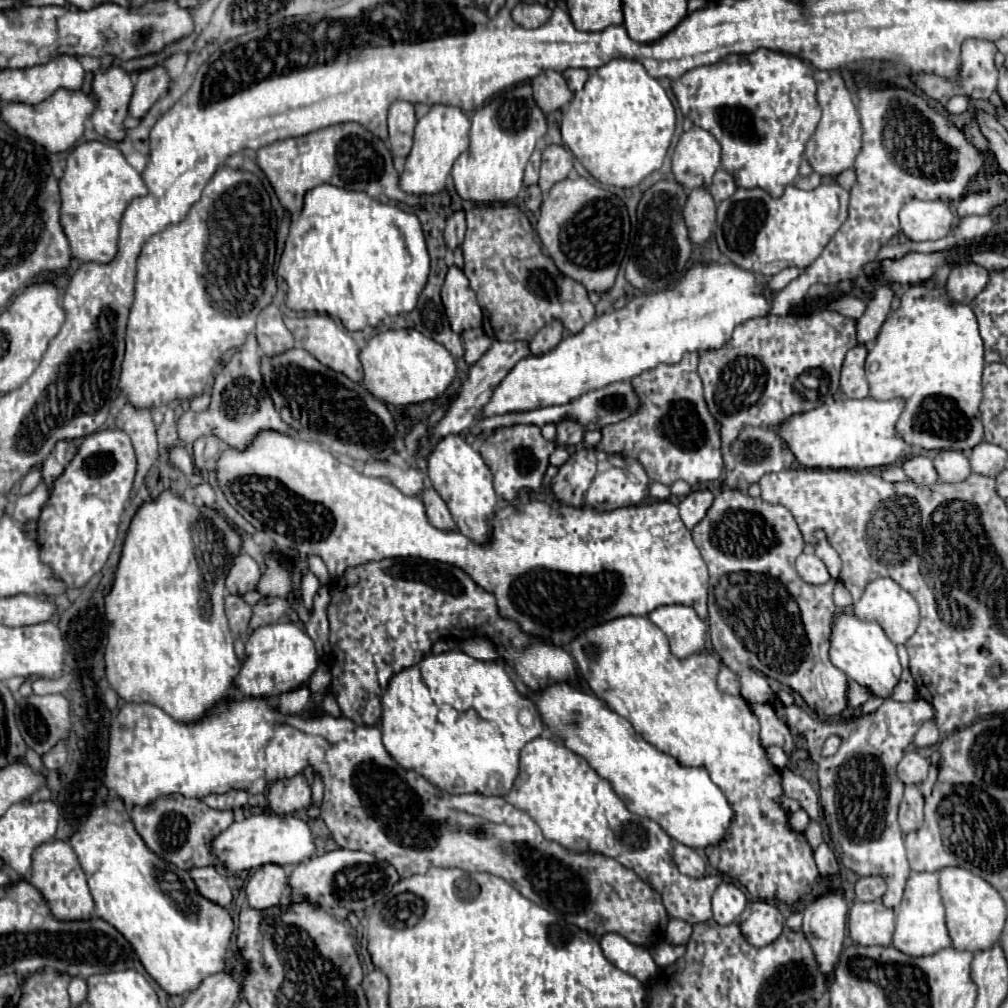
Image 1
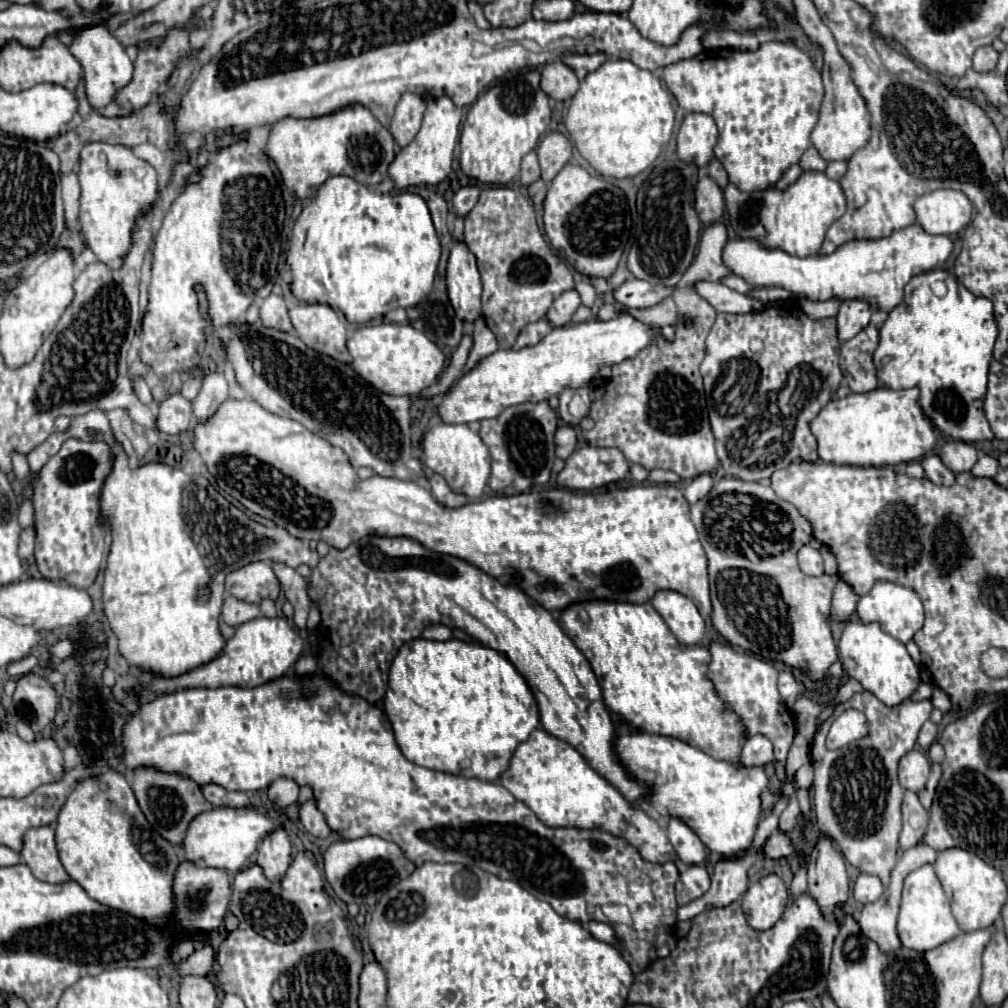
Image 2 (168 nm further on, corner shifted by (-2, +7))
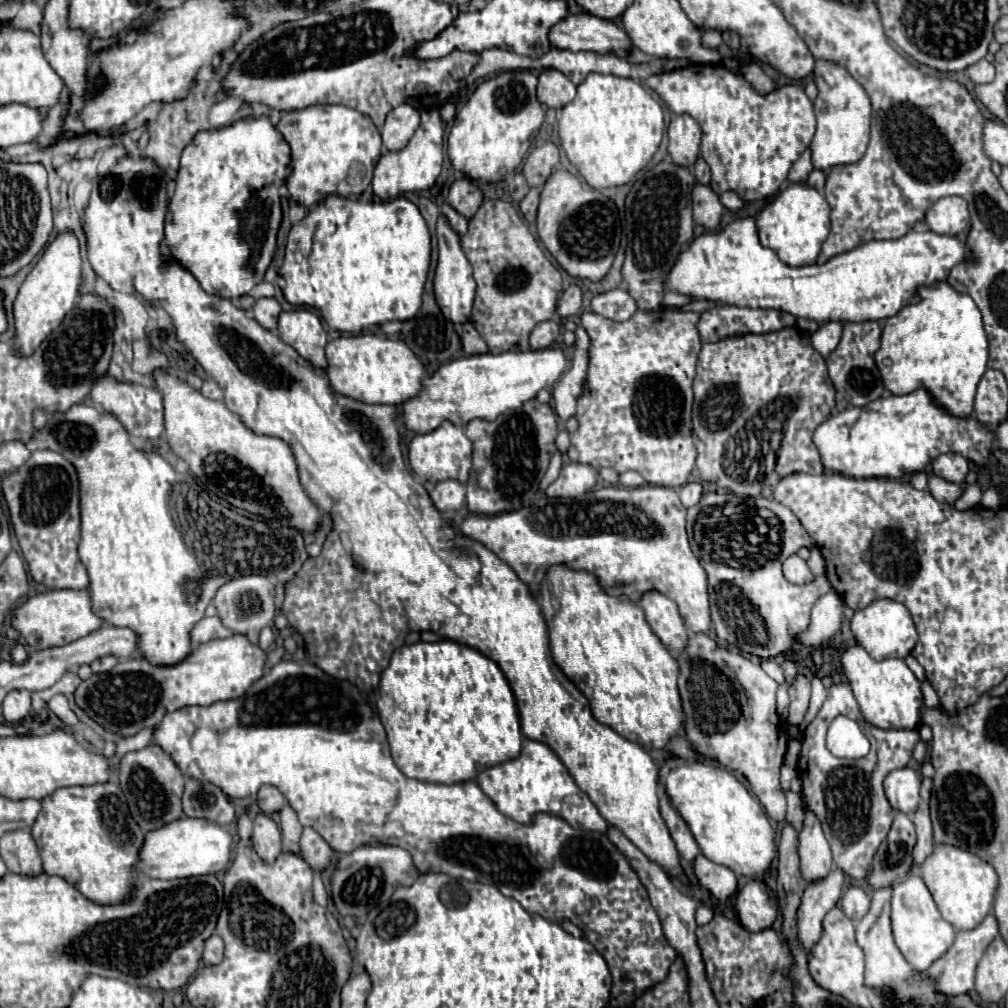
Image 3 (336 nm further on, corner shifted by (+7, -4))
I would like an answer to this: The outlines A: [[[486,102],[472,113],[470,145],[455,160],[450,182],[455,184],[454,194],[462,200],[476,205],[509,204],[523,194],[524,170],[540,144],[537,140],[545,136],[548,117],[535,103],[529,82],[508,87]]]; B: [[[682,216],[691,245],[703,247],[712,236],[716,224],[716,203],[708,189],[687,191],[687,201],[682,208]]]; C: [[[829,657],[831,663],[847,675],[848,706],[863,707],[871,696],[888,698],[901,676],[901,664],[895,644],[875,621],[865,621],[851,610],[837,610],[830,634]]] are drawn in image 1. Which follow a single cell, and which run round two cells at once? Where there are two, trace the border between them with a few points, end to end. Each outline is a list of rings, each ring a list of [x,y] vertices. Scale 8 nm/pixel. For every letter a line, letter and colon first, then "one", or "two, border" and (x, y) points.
A: one
B: one
C: two, border (848, 681), (853, 679), (860, 685), (864, 685), (873, 694)

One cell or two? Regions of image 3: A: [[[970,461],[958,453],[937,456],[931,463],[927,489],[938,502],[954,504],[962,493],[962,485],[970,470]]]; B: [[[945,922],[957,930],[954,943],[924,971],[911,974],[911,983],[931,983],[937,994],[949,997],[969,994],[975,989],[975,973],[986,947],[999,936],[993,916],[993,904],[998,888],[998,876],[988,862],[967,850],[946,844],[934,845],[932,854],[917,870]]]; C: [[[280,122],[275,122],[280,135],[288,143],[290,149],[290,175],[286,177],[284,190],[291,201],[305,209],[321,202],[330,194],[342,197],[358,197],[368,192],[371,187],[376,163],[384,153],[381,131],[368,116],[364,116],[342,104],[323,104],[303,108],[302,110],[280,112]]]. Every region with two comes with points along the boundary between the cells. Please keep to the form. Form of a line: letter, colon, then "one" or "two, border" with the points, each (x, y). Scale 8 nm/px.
A: two, border (931, 473), (946, 480), (961, 485)
B: two, border (992, 913), (989, 913), (971, 929), (957, 931)
C: one

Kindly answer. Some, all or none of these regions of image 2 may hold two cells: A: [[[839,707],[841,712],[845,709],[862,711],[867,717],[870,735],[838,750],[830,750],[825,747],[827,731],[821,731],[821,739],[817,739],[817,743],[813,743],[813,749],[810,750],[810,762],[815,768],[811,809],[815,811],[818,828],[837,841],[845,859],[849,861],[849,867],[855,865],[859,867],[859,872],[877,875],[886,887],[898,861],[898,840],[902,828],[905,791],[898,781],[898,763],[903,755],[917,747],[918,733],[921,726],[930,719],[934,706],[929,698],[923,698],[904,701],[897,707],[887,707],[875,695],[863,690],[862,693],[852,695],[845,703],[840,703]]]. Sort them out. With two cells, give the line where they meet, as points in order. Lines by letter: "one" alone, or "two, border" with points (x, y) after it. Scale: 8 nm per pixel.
A: one

